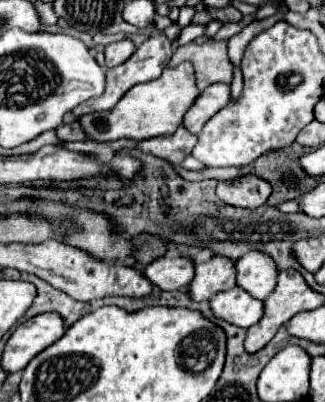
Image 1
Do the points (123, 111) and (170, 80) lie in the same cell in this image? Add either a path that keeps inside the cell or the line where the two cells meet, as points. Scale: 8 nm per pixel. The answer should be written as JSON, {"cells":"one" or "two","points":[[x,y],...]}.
{"cells":"one","points":[[149,91]]}

